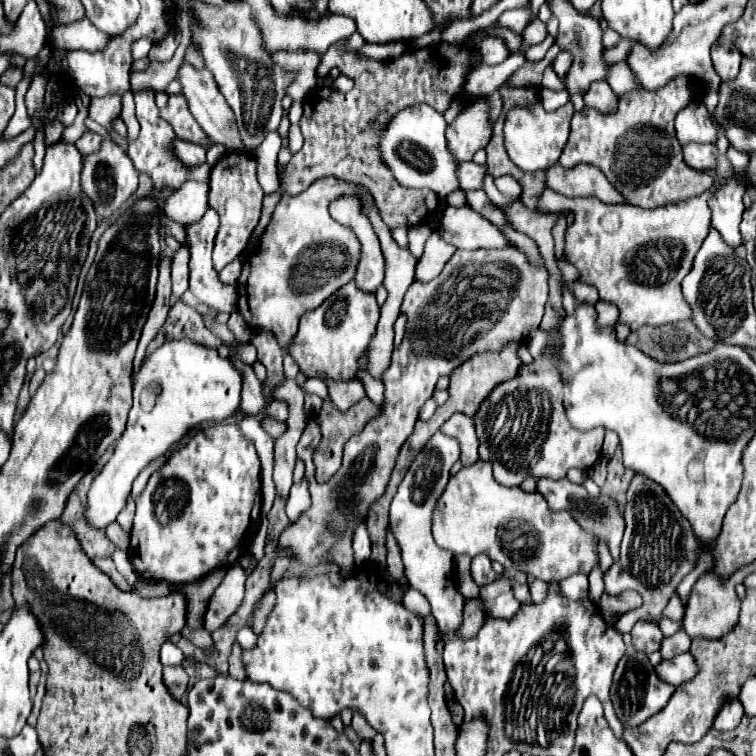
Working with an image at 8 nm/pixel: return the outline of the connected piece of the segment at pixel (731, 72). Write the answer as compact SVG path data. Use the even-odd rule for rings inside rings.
M712 47L712 63L722 81L734 81L740 71L742 55L736 47Z

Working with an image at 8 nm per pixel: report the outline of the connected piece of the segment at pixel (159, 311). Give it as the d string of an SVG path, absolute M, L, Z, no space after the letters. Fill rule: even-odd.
M164 253L162 261L160 261L160 277L158 277L156 299L154 299L152 309L148 313L148 321L146 321L146 325L142 329L142 337L140 337L136 359L134 359L134 371L138 369L138 363L142 363L148 343L154 339L154 335L160 331L160 327L166 321L168 309L170 309L170 301L172 301L172 293L170 293L170 265L172 265L172 253Z

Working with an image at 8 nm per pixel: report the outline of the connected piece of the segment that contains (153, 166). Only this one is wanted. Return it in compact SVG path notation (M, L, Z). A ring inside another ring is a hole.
M142 91L136 93L136 109L138 109L138 123L140 123L140 135L138 141L128 141L128 157L132 159L134 167L140 173L146 173L152 177L154 187L180 187L186 179L198 179L198 181L208 181L211 167L208 163L204 163L196 167L184 167L182 163L178 163L178 159L174 159L174 155L170 155L168 151L164 151L170 143L170 139L176 139L174 131L170 131L170 125L158 115L158 107L154 103L154 93L152 91Z

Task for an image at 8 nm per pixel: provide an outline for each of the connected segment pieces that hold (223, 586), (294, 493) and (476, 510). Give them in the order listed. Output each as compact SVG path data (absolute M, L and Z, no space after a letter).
M238 563L226 571L222 583L214 589L204 613L204 629L208 633L220 629L228 621L228 617L238 609L244 597L244 581L246 575Z
M302 479L300 485L292 485L290 497L286 501L286 515L288 515L290 523L294 523L308 507L310 507L310 495L308 495L308 487L306 487L306 479Z
M486 461L462 467L450 477L432 513L432 535L438 547L454 555L486 553L504 569L518 569L542 581L562 581L574 573L588 575L598 563L594 539L578 529L566 511L552 511L538 491L526 493L520 487L500 485Z

